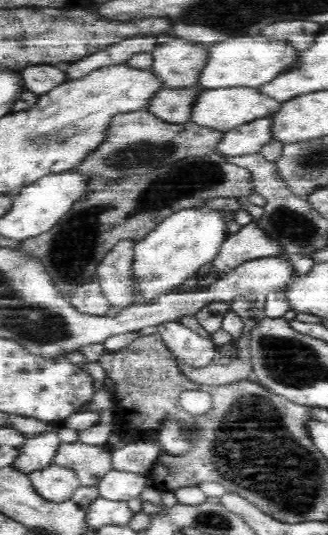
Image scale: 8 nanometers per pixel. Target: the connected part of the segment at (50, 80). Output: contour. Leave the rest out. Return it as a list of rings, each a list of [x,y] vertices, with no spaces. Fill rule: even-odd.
[[[31,64],[20,70],[25,90],[39,96],[49,93],[55,86],[67,81],[65,66],[53,64]]]

